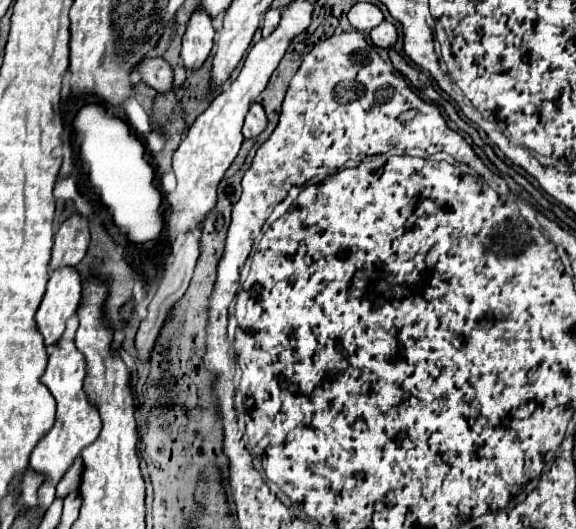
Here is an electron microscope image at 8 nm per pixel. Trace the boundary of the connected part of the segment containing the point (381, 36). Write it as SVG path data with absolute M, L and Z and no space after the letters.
M383 21L381 25L377 25L373 31L371 31L371 41L377 45L377 47L385 47L385 49L391 49L397 41L397 29L393 23L389 21Z

